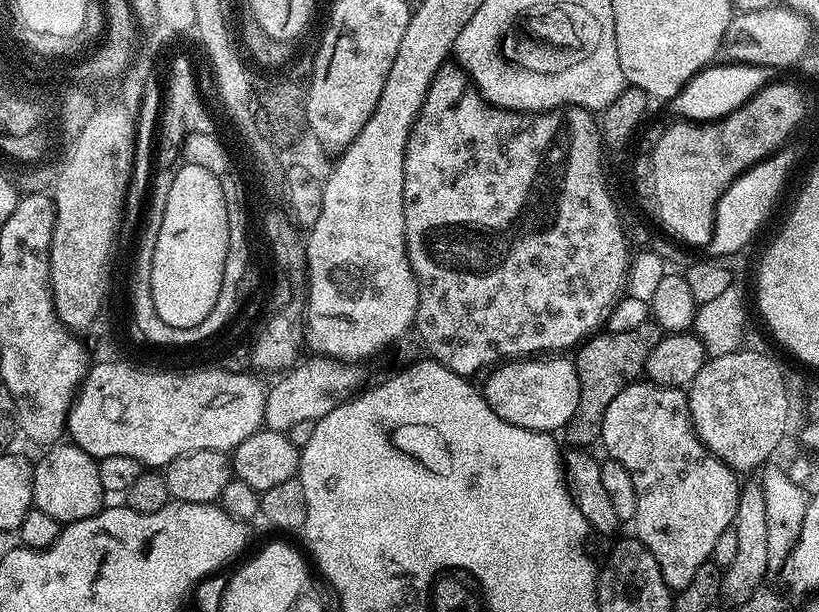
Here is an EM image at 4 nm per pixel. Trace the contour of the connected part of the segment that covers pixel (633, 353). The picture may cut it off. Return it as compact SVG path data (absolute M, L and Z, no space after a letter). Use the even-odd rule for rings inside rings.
M649 322L637 326L634 330L597 331L575 349L577 352L576 356L574 355L574 363L580 383L580 397L578 410L574 410L574 418L566 429L569 445L592 446L588 444L595 445L599 441L602 418L606 418L610 402L618 398L618 394L627 384L637 383L645 375L648 359L654 346L658 346L661 335L662 329L654 322Z

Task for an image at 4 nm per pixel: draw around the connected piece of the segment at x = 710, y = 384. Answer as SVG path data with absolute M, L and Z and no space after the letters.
M739 350L722 354L721 357L705 359L702 370L692 379L687 389L688 405L692 424L708 451L719 458L723 464L731 466L737 474L752 474L760 470L774 446L786 436L788 428L788 388L784 385L784 372L768 356L760 352Z

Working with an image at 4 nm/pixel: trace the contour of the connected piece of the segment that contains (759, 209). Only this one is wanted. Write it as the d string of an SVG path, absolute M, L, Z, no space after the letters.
M785 146L772 153L766 160L760 161L744 172L722 194L716 207L716 225L712 227L711 255L716 258L728 258L731 252L744 248L756 236L756 231L764 224L764 219L772 212L780 191L784 188L784 179L792 168L796 156Z

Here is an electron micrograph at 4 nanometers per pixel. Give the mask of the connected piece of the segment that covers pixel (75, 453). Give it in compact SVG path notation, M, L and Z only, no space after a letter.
M57 442L45 452L48 453L40 461L37 459L32 469L32 502L38 510L46 510L63 526L90 518L105 507L106 494L98 478L96 457L71 442Z

